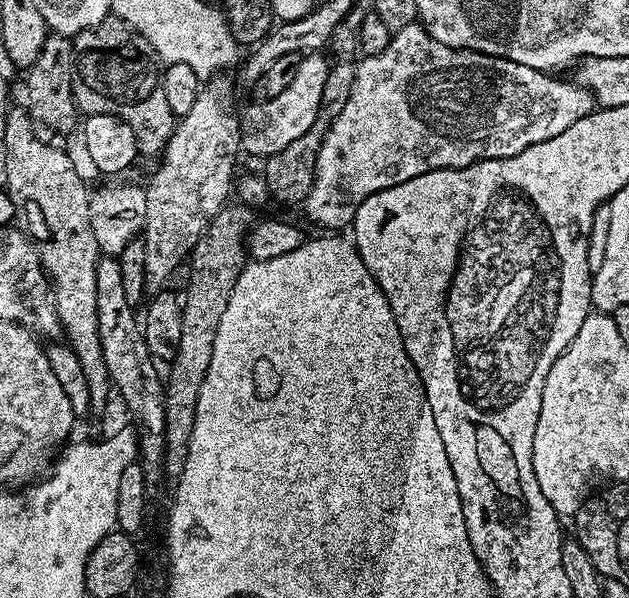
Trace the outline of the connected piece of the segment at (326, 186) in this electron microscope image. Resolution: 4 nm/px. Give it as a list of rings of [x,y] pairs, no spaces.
[[[414,25],[396,32],[390,44],[378,56],[364,56],[357,64],[357,76],[343,111],[328,124],[328,131],[323,137],[321,148],[317,154],[317,172],[311,185],[311,193],[307,193],[303,210],[309,214],[313,223],[321,227],[345,227],[352,224],[357,206],[369,195],[380,191],[391,191],[401,183],[412,183],[415,177],[444,171],[447,167],[471,167],[480,159],[516,159],[519,153],[528,151],[531,145],[547,143],[551,137],[559,137],[563,129],[571,129],[575,121],[588,119],[595,110],[595,100],[585,87],[578,87],[576,82],[565,79],[553,79],[552,74],[536,71],[527,65],[519,65],[519,61],[504,59],[498,55],[488,55],[482,51],[460,51],[457,47],[448,47],[435,41],[425,32],[425,28]]]

